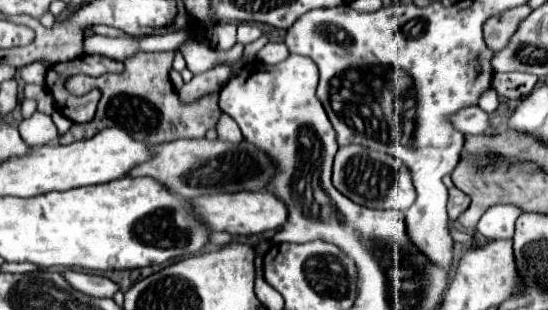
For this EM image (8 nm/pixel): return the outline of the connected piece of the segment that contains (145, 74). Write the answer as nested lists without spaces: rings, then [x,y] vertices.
[[[175,51],[163,53],[139,53],[125,61],[125,71],[115,75],[107,73],[95,79],[95,87],[101,91],[99,109],[93,121],[85,125],[73,125],[59,143],[67,145],[79,139],[89,139],[105,127],[121,127],[133,139],[141,139],[147,143],[165,143],[179,137],[205,137],[205,131],[215,127],[221,117],[221,109],[217,105],[217,95],[205,95],[199,101],[185,103],[179,93],[173,89],[169,81],[169,71],[173,65]]]

